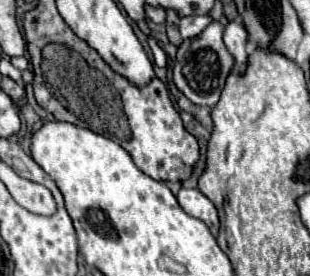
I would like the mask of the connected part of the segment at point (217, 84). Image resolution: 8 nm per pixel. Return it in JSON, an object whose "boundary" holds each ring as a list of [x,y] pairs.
{"boundary":[[[212,22],[212,24],[208,24],[204,28],[202,34],[198,34],[198,36],[194,36],[190,40],[184,40],[184,44],[178,48],[172,76],[174,76],[176,86],[194,104],[214,106],[218,102],[220,92],[224,88],[224,82],[226,82],[226,78],[228,78],[228,74],[230,74],[230,70],[234,66],[232,56],[224,48],[222,32],[224,32],[224,26],[220,22]]]}

